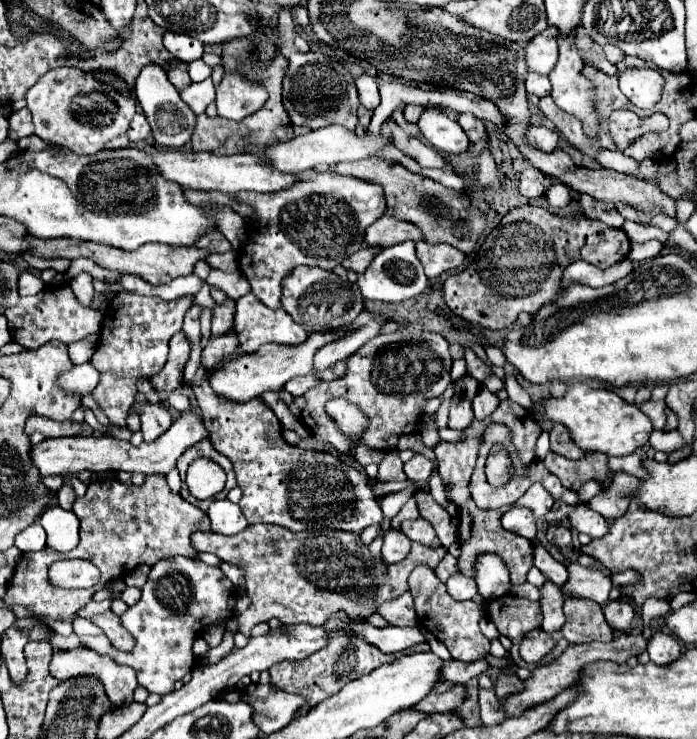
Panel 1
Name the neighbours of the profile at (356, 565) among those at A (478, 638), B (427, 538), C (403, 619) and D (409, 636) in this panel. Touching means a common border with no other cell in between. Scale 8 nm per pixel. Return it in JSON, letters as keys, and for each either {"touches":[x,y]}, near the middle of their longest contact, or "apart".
{"A":{"touches":[413,569]},"B":{"touches":[426,545]},"C":{"touches":[391,600]},"D":{"touches":[358,619]}}

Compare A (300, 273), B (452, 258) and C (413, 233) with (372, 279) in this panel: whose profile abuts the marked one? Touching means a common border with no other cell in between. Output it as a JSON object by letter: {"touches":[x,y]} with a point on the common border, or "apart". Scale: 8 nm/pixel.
{"A":{"touches":[359,291]},"B":{"touches":[421,263]},"C":{"touches":[398,243]}}

